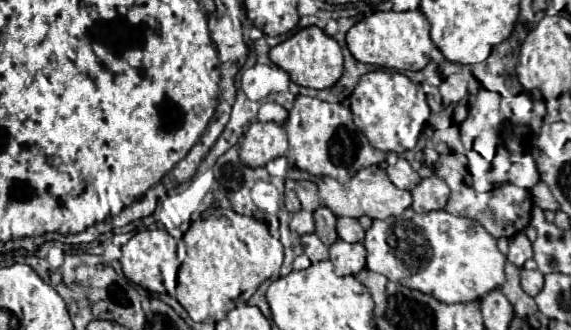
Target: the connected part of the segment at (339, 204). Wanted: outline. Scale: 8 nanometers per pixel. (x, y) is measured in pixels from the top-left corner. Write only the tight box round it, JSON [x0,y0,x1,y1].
[317,166,411,218]

